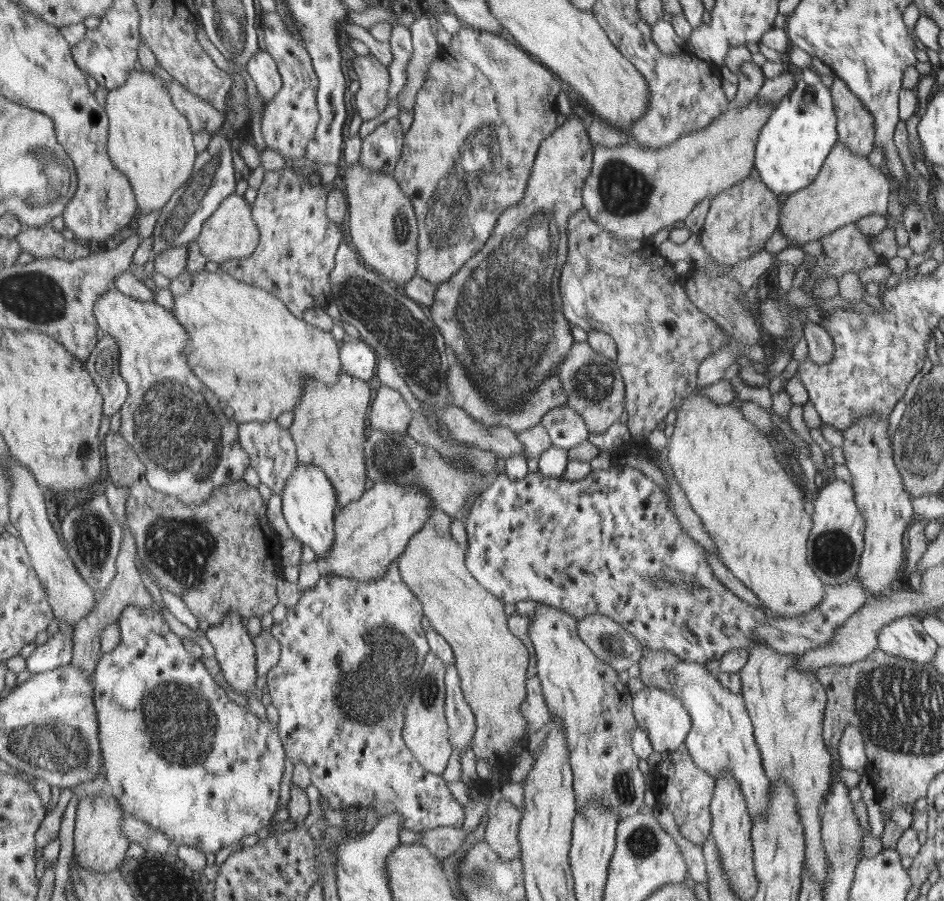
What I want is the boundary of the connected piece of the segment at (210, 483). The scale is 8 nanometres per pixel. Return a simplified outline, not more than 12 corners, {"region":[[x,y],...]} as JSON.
{"region":[[112,286],[96,302],[147,482],[206,503],[244,478],[239,422],[188,333]]}

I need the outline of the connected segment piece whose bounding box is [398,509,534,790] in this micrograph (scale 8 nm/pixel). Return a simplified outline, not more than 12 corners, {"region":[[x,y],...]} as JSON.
{"region":[[436,509],[398,558],[510,783],[534,662]]}

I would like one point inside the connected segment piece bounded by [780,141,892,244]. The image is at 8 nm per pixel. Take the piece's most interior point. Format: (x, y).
(848, 187)

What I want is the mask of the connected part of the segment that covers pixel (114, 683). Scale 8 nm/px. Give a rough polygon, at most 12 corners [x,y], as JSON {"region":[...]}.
{"region":[[156,610],[93,674],[107,790],[217,854],[268,827],[278,726]]}

